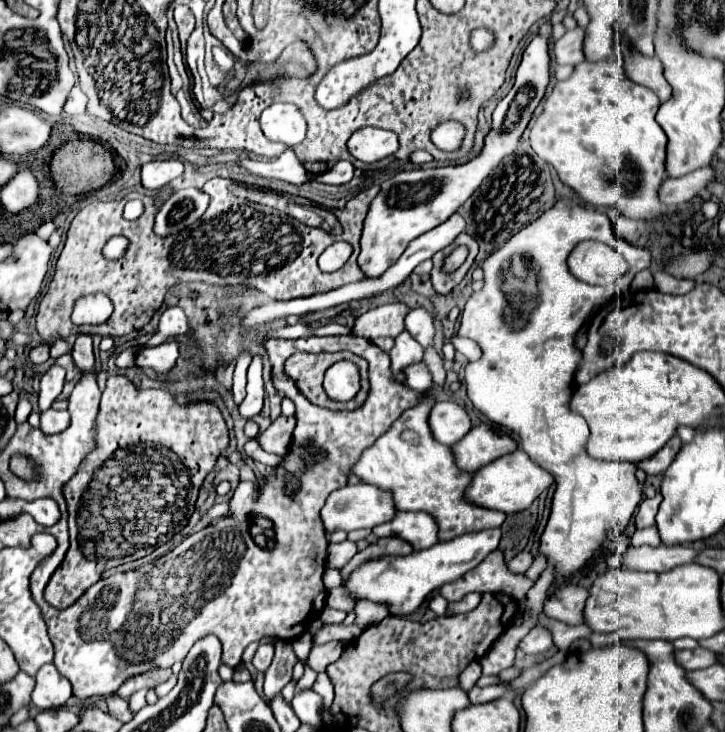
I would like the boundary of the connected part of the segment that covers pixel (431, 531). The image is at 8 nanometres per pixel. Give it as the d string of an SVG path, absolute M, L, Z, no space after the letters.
M398 512L390 522L376 526L372 532L380 538L398 534L400 538L406 538L414 550L424 550L440 542L438 522L426 512Z

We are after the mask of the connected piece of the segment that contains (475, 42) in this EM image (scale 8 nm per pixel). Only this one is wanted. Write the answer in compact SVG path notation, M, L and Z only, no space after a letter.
M476 30L476 32L472 34L472 48L474 48L476 52L486 50L488 46L492 46L492 42L494 42L494 38L492 38L492 34L490 34L488 30Z

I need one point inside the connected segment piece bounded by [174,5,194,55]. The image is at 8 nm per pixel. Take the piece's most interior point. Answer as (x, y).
(183, 17)

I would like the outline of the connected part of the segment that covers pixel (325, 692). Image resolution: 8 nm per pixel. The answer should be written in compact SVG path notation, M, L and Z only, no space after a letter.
M320 672L312 688L314 688L322 698L324 698L324 710L322 710L322 716L326 716L326 714L328 714L328 708L330 708L330 702L332 702L332 698L334 698L332 682L330 682L328 674L326 674L326 672Z

